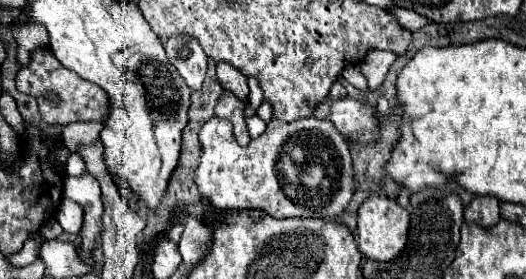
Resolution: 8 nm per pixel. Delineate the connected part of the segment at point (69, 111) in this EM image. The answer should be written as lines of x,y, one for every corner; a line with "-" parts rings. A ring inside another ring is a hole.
48,48
42,50
34,50
30,56
30,64
26,68
22,68
18,72
16,78
16,88
24,94
32,94
38,100
40,106
40,114
48,124
72,124
72,122
92,122
92,120
104,120
106,118
106,92
102,88
98,88
92,82
82,80
80,76
76,76
74,72
70,72
68,68
64,68
54,54
-
52,90
60,96
60,104
52,106
50,102
46,102
44,94

